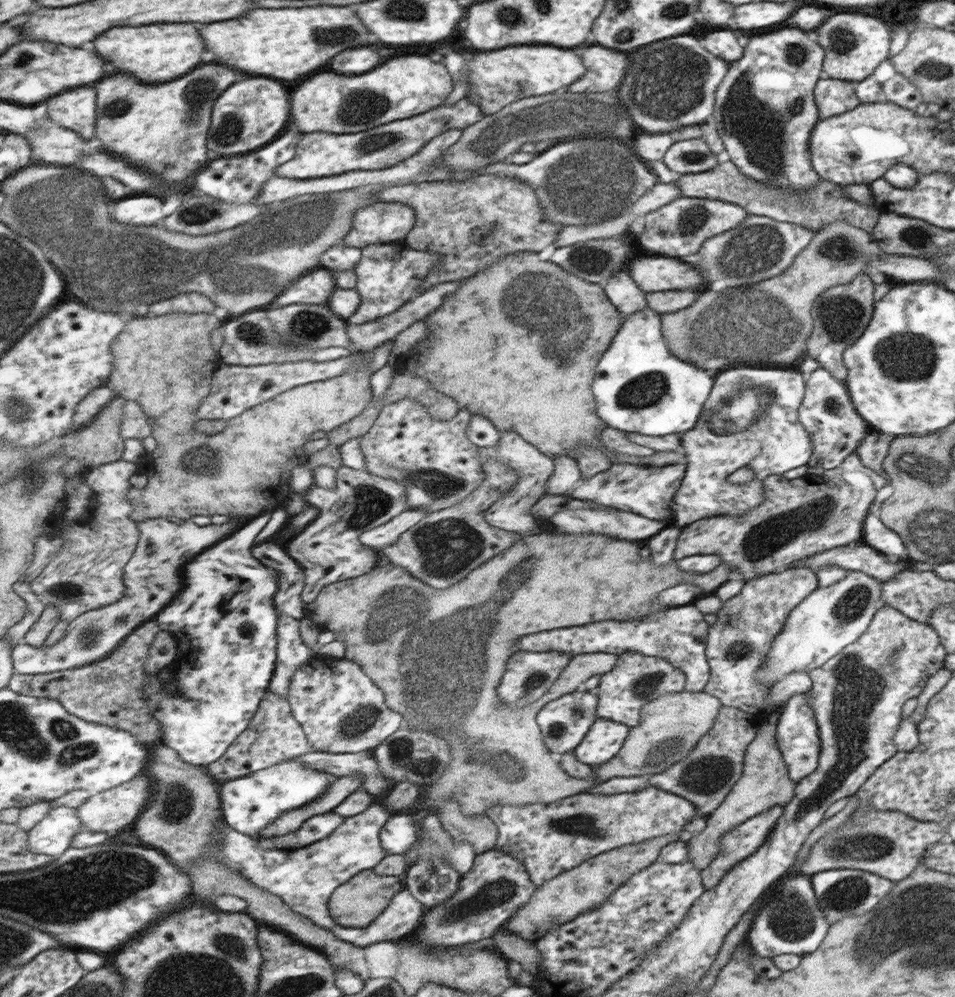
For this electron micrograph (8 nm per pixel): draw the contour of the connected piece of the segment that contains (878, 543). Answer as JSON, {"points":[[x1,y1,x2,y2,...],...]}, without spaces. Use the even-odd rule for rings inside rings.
{"points":[[868,515,864,544,893,559,899,559,900,554,907,551,901,537,887,528,876,515]]}

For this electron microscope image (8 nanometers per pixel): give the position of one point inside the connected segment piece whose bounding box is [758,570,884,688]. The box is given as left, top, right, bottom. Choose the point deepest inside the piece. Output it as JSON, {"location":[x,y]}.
{"location":[829,620]}

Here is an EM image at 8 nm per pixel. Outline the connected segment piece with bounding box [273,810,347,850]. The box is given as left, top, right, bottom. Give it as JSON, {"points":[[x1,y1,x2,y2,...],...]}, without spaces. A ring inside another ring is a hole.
{"points":[[332,810,309,818,296,832,287,834,284,839,274,837,273,841,283,850,301,849,331,837,332,833,346,821,345,816]]}

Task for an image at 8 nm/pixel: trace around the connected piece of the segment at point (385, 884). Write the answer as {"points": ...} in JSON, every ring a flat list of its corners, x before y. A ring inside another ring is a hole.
{"points":[[368,871,360,872,333,894,331,898,331,913,335,921,348,928,366,928,392,902,392,897,404,887,397,877,380,877]]}

